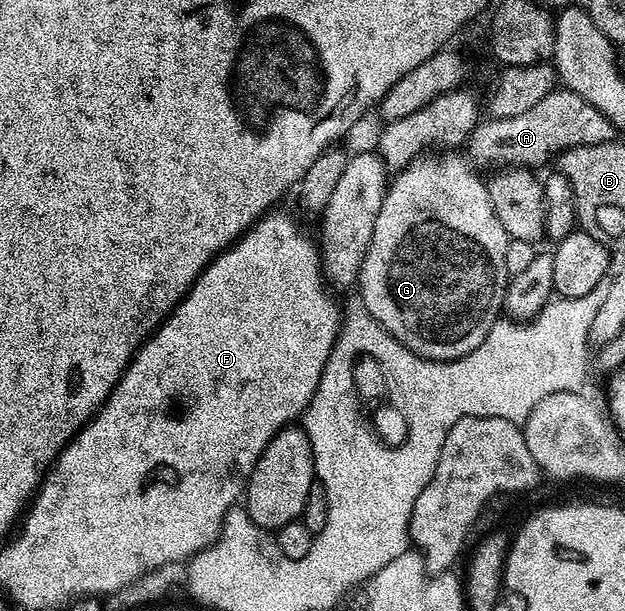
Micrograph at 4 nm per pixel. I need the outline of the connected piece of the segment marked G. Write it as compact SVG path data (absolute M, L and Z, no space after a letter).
M443 150L438 154L424 154L418 156L413 163L405 168L398 169L394 173L393 179L388 183L387 193L381 202L381 211L377 214L377 222L373 226L373 238L369 242L369 250L365 250L365 258L359 267L359 279L357 281L358 299L373 314L373 318L386 332L393 334L397 342L401 342L409 350L413 350L419 356L424 356L426 360L456 360L481 346L485 342L485 334L495 325L495 321L500 319L504 311L504 300L506 298L506 288L509 281L505 270L505 246L508 242L508 234L505 226L497 222L497 214L489 202L487 185L473 169L467 165L466 155L458 156L460 153L455 150Z

